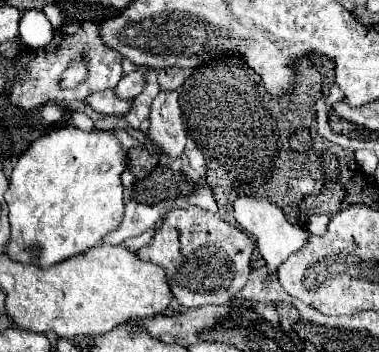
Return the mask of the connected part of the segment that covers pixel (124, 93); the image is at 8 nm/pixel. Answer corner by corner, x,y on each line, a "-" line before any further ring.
139,67
137,71
125,75
119,85
115,87
115,93
123,99
135,99
143,89
145,89
145,71
143,67

